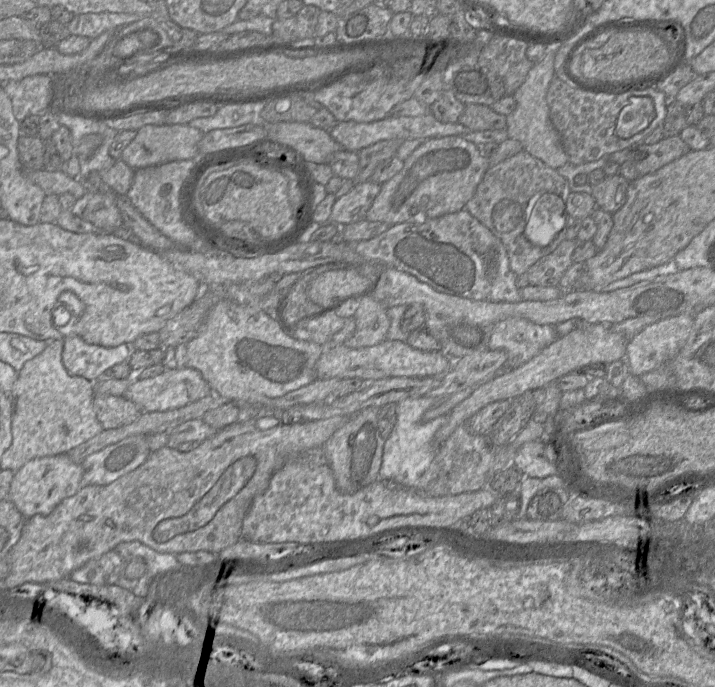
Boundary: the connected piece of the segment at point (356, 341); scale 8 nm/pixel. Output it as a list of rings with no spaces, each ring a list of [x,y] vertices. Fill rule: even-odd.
[[[371,296],[360,299],[359,307],[353,316],[356,322],[354,335],[343,345],[350,348],[375,346],[386,339],[390,320],[386,308]]]

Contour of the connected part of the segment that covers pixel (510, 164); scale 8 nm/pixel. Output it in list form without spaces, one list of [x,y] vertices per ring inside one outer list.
[[[523,150],[496,165],[491,165],[477,186],[474,196],[465,205],[467,211],[501,240],[507,250],[511,270],[517,276],[526,273],[540,258],[554,251],[565,238],[566,227],[547,246],[534,245],[525,236],[526,219],[532,201],[542,193],[555,193],[563,199],[568,199],[571,190],[567,180],[557,169],[549,167]]]

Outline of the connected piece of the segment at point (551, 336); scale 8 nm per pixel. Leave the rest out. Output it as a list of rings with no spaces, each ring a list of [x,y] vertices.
[[[508,318],[496,324],[488,343],[488,349],[504,351],[507,355],[506,369],[514,369],[528,362],[558,337],[552,325],[538,325],[523,318]]]

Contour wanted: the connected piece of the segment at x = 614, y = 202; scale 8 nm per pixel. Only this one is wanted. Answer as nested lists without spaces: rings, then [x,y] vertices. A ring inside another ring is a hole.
[[[620,174],[606,176],[602,182],[593,186],[592,195],[597,207],[614,214],[626,202],[629,184]]]

